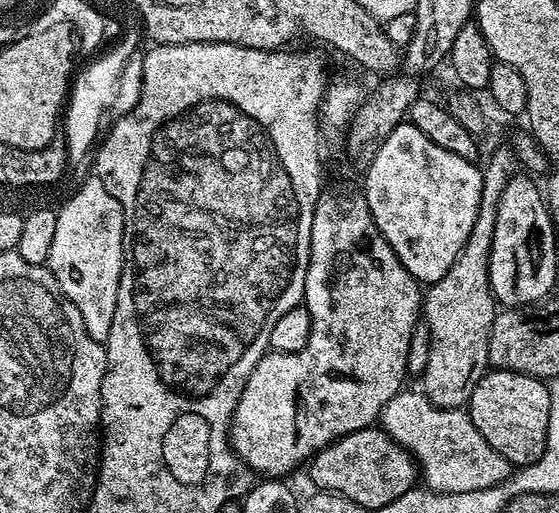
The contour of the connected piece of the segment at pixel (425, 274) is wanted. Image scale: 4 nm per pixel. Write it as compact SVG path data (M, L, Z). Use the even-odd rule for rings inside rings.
M404 120L389 132L381 144L380 150L365 171L365 177L367 179L361 182L361 189L368 200L369 212L372 213L372 218L376 222L381 236L392 246L393 252L400 258L401 264L420 284L430 284L441 280L441 276L445 276L445 272L449 272L453 260L457 260L457 252L461 252L465 240L469 240L469 231L473 228L473 220L477 220L477 208L481 204L481 188L483 187L482 169L474 162L461 160L461 156L453 156L453 152L445 152L445 148L437 148L437 144L433 144L433 140L429 140L429 136L423 135L418 128L413 128L411 122Z

